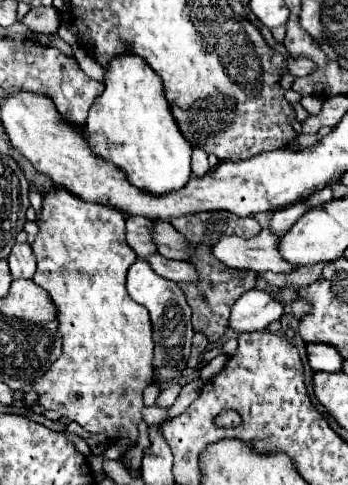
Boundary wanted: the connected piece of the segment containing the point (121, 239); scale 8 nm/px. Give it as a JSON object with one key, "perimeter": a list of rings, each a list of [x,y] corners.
{"perimeter":[[[51,189],[43,199],[43,209],[37,219],[39,233],[33,241],[33,253],[37,257],[37,273],[33,281],[43,287],[55,303],[59,335],[63,339],[61,357],[51,363],[47,373],[33,383],[39,397],[39,405],[47,411],[55,411],[61,419],[79,423],[89,433],[107,433],[111,443],[129,439],[137,445],[137,425],[143,419],[141,411],[143,389],[153,383],[153,327],[149,313],[143,305],[135,303],[127,289],[123,271],[137,259],[135,251],[125,241],[123,215],[107,205],[85,203],[65,189]]]}

